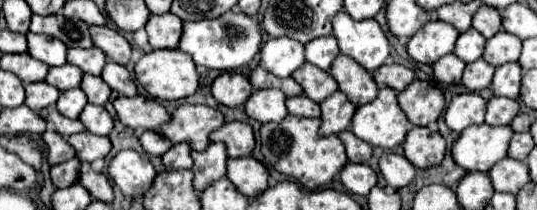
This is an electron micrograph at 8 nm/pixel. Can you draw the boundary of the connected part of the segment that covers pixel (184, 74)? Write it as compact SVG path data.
M181 49L145 53L135 65L135 77L151 97L161 101L189 97L199 87L195 63Z

